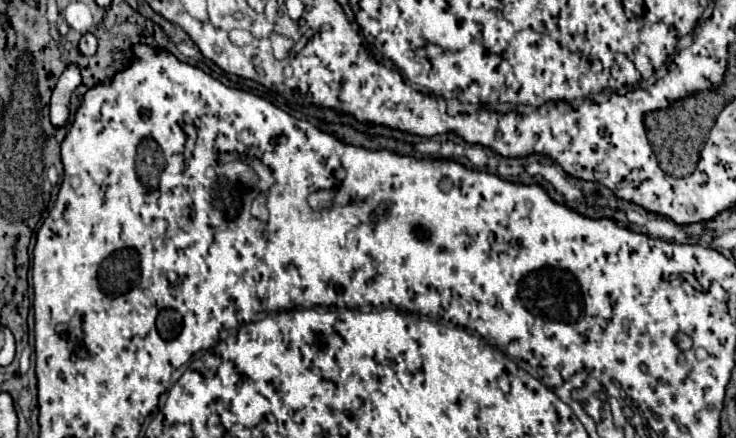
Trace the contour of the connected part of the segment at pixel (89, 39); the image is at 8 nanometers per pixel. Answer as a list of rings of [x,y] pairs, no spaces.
[[[90,32],[84,34],[84,36],[80,38],[78,50],[80,50],[84,56],[94,55],[97,51],[97,48],[98,41],[93,34],[90,34]]]

